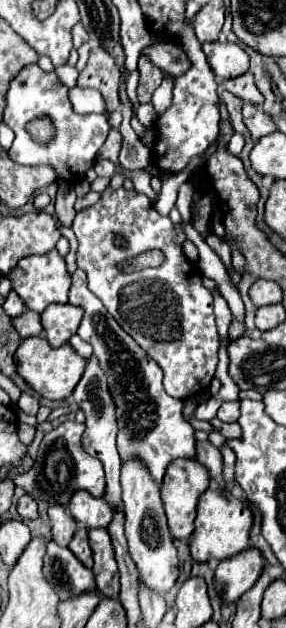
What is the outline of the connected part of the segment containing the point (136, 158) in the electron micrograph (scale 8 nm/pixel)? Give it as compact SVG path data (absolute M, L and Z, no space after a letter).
M124 85L120 89L120 99L122 99L122 125L120 125L120 133L124 137L122 141L122 151L120 151L120 165L124 169L144 169L152 157L150 157L150 149L138 139L138 135L134 133L134 129L130 127L130 103L124 91Z

